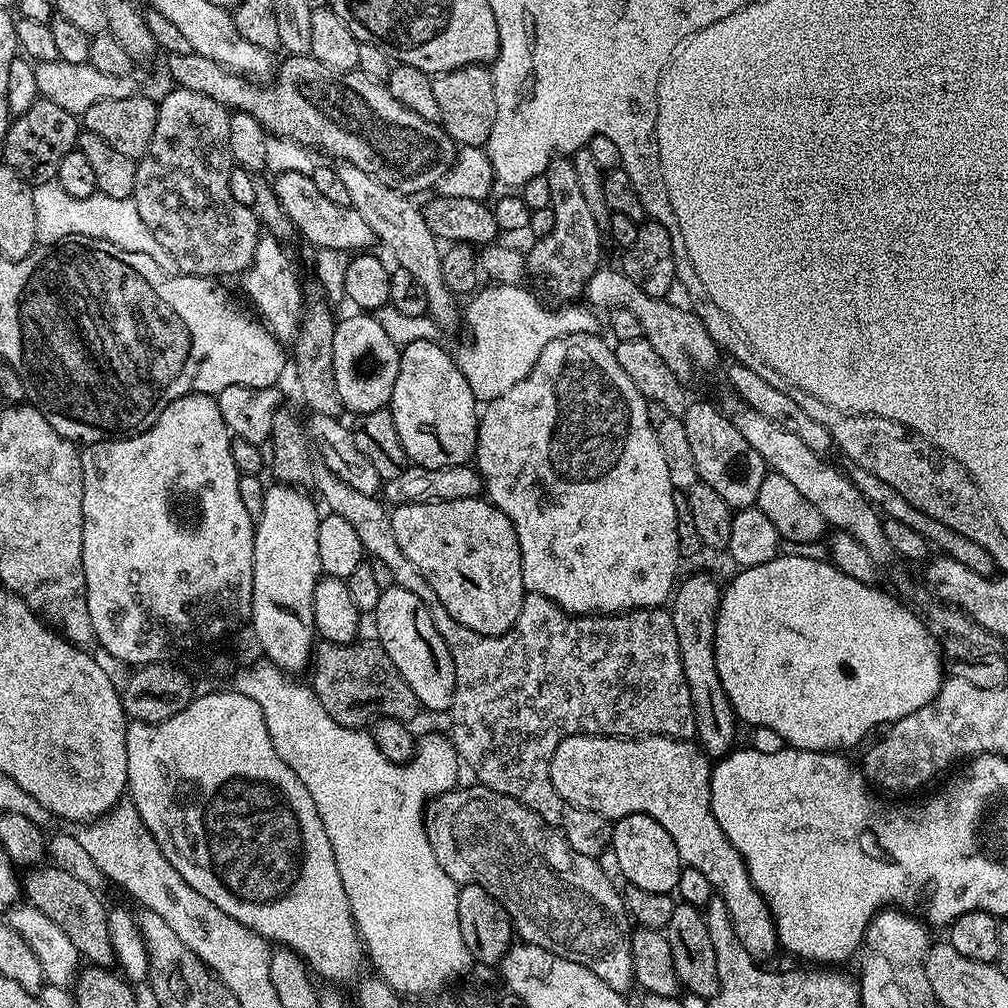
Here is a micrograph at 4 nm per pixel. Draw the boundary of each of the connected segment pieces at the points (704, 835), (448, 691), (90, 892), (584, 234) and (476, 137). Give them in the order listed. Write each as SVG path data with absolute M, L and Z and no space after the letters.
M567 736L554 750L550 762L550 778L554 782L554 790L566 798L574 806L582 810L590 810L602 814L610 821L621 820L626 814L646 814L658 822L658 826L666 829L666 834L674 838L674 846L678 846L680 863L685 868L699 870L712 887L713 893L726 902L728 917L732 920L732 929L736 932L738 942L757 961L764 962L767 956L778 952L776 939L776 921L748 873L744 859L738 854L735 846L726 838L722 826L712 813L712 764L709 757L695 743L686 740L675 740L669 736Z
M385 588L378 598L374 619L375 639L380 641L386 654L390 654L390 662L394 662L398 674L406 678L406 686L414 690L414 698L418 698L421 709L447 713L454 694L454 662L450 658L450 648L436 629L434 618L430 618L430 610L426 610L422 598L405 588Z
M42 864L27 872L26 878L23 877L22 880L25 899L62 927L87 963L93 967L111 967L115 963L115 956L108 932L108 908L98 899L99 893L53 864Z
M557 154L549 162L543 176L550 186L550 202L554 210L554 230L548 236L539 237L529 252L526 252L527 271L547 278L551 290L562 300L572 302L583 295L589 278L600 267L600 232L602 226L590 214L586 198L578 183L578 174L574 171L571 159L567 155Z
M471 64L465 68L455 68L453 72L441 72L432 81L434 98L438 102L439 125L445 134L460 146L479 148L487 145L490 130L494 130L496 117L496 82L492 80L491 71L487 67Z

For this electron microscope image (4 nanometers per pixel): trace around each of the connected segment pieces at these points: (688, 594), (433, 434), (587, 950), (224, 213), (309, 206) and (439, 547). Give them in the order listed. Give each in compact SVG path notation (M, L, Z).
M696 572L677 583L670 600L674 634L678 634L680 657L694 706L695 739L699 747L712 758L726 756L733 751L738 727L736 712L730 706L730 698L726 698L726 690L722 690L722 678L718 678L718 666L714 658L716 615L720 609L721 595L722 584L704 572Z
M415 340L400 350L398 382L394 382L391 402L394 426L398 426L398 438L406 450L409 461L417 468L449 468L468 464L476 454L476 430L478 427L478 401L470 390L470 382L462 374L453 353L447 352L436 340Z
M457 786L451 792L444 792L442 795L427 801L424 809L424 829L428 835L430 846L434 850L434 858L438 858L438 866L442 866L442 870L446 870L446 874L450 874L450 878L456 885L477 884L482 886L482 890L490 893L506 910L506 914L512 920L515 935L523 943L536 944L542 950L550 950L550 954L558 954L570 962L578 962L582 966L586 966L586 970L590 970L595 976L602 978L602 982L606 982L606 986L610 986L615 992L627 993L629 991L627 988L633 987L634 984L632 975L632 929L634 924L628 911L624 909L623 895L612 889L611 878L600 869L601 861L594 856L578 854L578 850L570 847L560 831L551 828L545 820L538 818L538 814L534 814L532 810L522 806L514 798L510 798L506 794L498 794L498 790L490 790L483 786L475 787Z
M173 87L171 91L166 93L164 97L159 97L160 113L154 122L154 138L150 138L150 146L144 151L144 155L137 163L134 190L130 198L138 206L138 214L142 214L142 222L146 222L150 234L154 234L154 238L158 238L158 242L165 248L166 254L170 254L170 258L174 258L179 273L208 279L220 278L222 274L242 274L252 264L254 250L258 250L262 227L255 210L242 206L242 202L237 202L234 194L230 194L230 174L234 167L230 154L230 115L225 114L225 108L218 102L214 102L214 98L206 98L206 94L194 94L194 90L178 87Z
M282 172L275 177L274 187L278 202L281 203L285 214L289 216L295 231L300 236L301 234L304 235L313 244L313 249L323 250L329 248L335 252L356 254L361 250L371 249L368 247L377 243L374 230L370 230L366 218L362 218L362 214L358 214L358 210L330 202L314 186L311 176L300 172Z
M484 498L458 502L430 502L429 504L398 504L391 509L394 538L402 546L402 554L414 562L426 582L438 594L449 617L461 629L469 628L476 636L500 636L512 628L522 610L526 589L522 582L522 554L518 546L515 526Z

